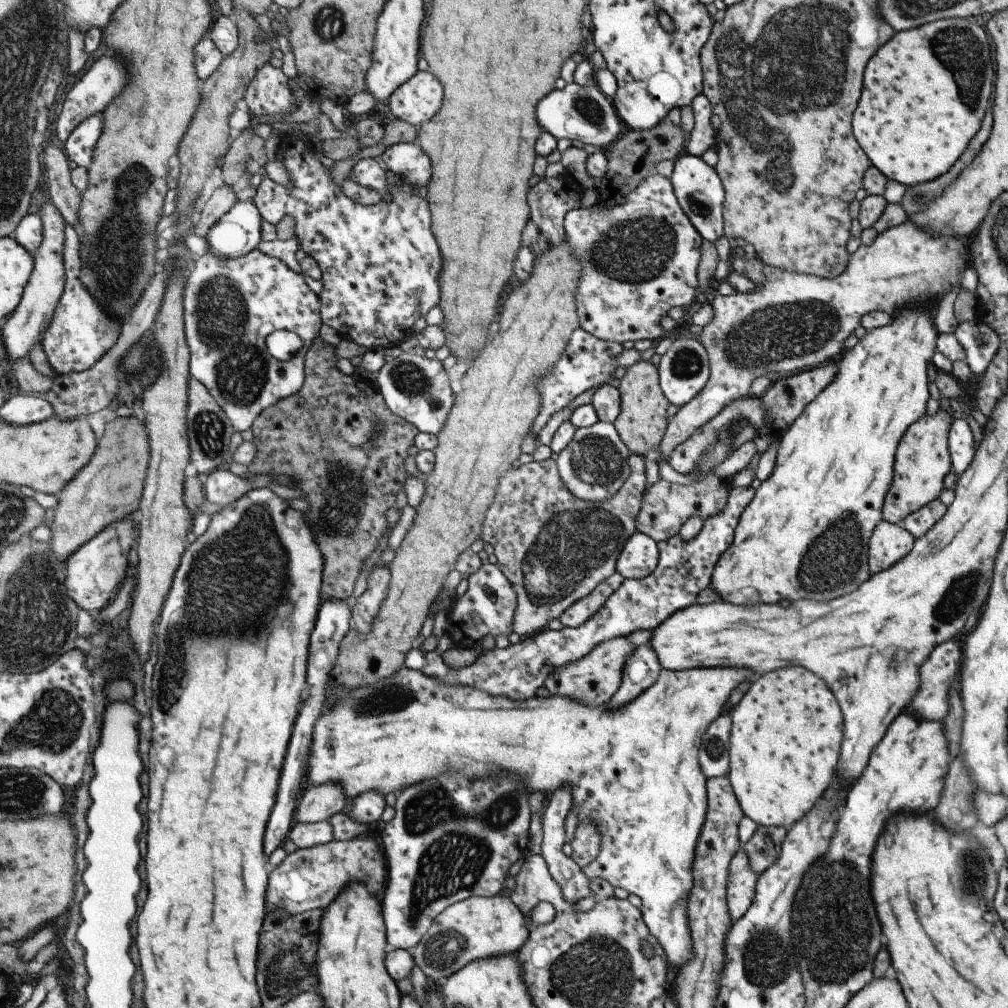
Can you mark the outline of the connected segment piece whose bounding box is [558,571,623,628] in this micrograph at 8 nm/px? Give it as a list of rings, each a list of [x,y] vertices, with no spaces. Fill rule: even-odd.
[[[614,571],[611,576],[597,584],[587,596],[571,604],[559,617],[563,627],[583,625],[604,604],[605,600],[622,584],[623,578]]]

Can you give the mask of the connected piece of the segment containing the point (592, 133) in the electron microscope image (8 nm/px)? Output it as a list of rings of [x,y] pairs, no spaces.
[[[570,83],[563,88],[563,90],[553,90],[549,92],[535,108],[535,114],[537,114],[537,122],[541,124],[543,130],[547,130],[548,134],[554,136],[556,141],[561,138],[565,140],[579,140],[584,145],[595,146],[601,151],[605,152],[611,144],[615,143],[625,132],[625,124],[618,118],[612,102],[609,98],[605,97],[595,85],[590,86],[578,86],[577,84]]]

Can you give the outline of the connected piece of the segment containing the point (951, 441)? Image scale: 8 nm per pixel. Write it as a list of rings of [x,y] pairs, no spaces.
[[[952,419],[947,432],[947,451],[950,472],[958,478],[971,463],[974,456],[972,434],[964,420]]]

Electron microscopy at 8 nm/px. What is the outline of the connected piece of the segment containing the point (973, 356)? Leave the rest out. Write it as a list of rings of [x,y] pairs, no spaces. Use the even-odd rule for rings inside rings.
[[[974,320],[959,323],[953,335],[963,348],[966,355],[964,362],[972,373],[965,392],[969,397],[974,398],[977,376],[982,374],[998,350],[998,339],[995,332],[992,332],[987,326],[975,323]]]

